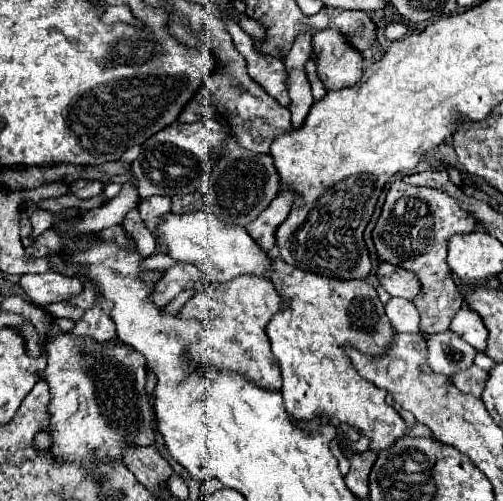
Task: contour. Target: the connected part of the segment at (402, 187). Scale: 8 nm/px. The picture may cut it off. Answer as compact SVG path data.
M402 180L392 182L388 188L382 214L372 232L372 240L380 260L402 266L404 270L412 270L422 282L422 294L418 294L414 306L420 312L420 328L428 334L448 330L450 320L462 308L462 296L456 290L452 270L446 262L446 252L452 234L472 232L474 228L474 216L464 212L454 198L440 190L410 186Z

